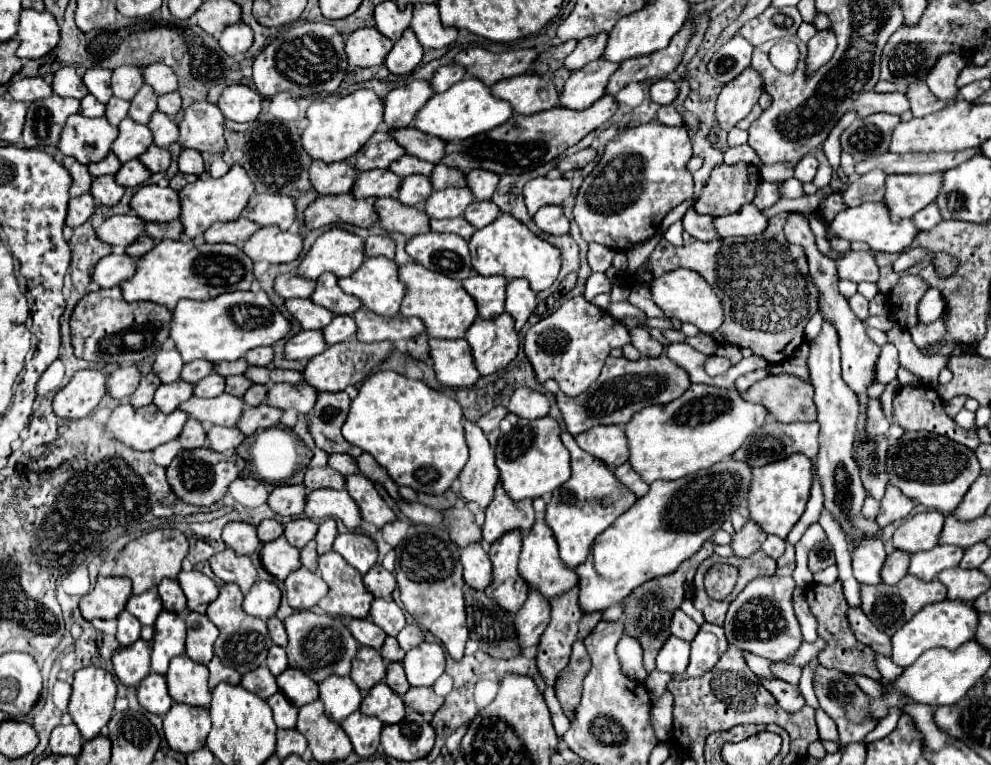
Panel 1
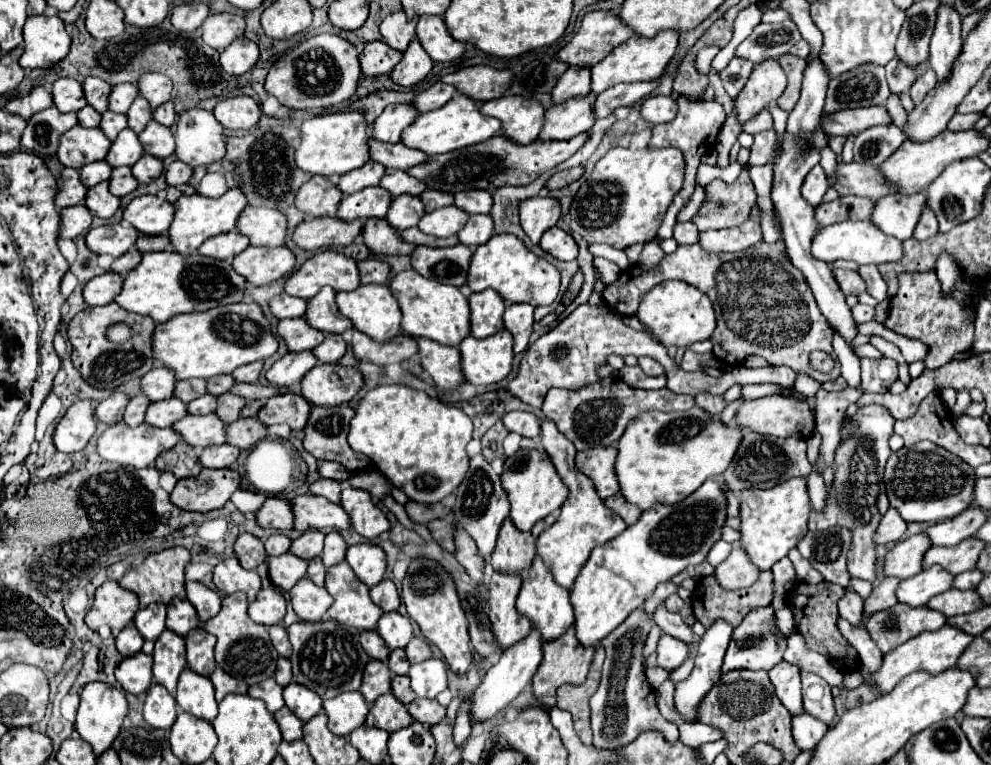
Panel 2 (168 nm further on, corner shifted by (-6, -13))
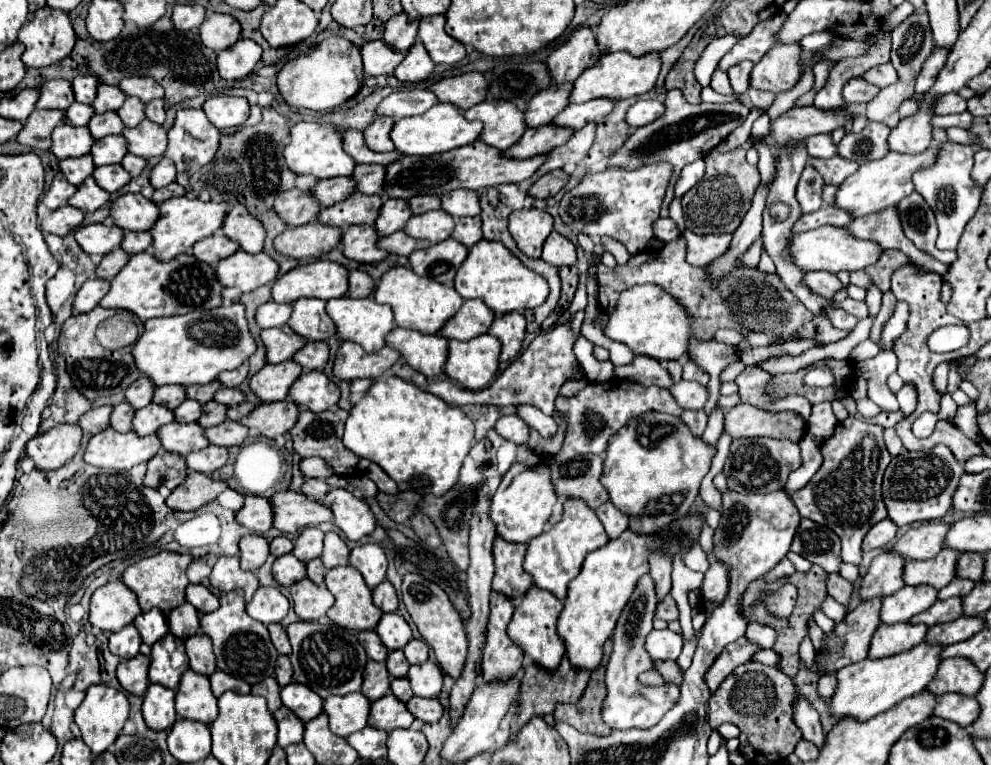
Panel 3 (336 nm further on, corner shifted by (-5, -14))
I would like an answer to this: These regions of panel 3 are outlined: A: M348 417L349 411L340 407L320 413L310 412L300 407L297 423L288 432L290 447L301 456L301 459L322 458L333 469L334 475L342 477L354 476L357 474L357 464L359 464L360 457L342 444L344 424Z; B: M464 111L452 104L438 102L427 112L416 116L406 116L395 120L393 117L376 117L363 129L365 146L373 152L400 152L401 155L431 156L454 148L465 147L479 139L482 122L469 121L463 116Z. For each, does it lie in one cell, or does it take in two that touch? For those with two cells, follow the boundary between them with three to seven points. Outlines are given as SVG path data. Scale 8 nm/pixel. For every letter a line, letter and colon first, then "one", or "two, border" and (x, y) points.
A: one
B: two, border (396, 120), (388, 134), (395, 150)

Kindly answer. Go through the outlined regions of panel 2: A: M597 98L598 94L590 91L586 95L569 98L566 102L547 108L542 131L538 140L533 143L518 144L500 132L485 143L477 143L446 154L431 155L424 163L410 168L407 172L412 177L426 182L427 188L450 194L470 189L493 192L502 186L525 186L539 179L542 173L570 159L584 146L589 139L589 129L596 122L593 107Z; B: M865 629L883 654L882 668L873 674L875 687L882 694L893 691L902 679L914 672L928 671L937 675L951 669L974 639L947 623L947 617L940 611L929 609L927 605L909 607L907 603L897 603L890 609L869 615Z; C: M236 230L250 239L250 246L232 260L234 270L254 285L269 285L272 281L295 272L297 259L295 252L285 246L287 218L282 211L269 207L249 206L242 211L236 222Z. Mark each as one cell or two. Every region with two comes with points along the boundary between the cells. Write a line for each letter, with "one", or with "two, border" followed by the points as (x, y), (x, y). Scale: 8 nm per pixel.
A: two, border (588, 132), (582, 131), (570, 138), (564, 139), (538, 140)
B: two, border (946, 622), (935, 630), (923, 630), (883, 654)
C: two, border (250, 246), (267, 246), (284, 246)

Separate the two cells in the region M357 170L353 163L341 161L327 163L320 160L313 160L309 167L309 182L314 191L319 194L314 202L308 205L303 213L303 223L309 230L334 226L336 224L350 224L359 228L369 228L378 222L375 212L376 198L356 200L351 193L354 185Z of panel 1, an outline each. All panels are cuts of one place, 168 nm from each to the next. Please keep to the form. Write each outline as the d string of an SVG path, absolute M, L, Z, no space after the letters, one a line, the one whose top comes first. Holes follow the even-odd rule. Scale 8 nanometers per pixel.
M313 160L309 167L309 182L322 196L351 193L356 175L353 163L346 161L327 163Z
M352 193L343 195L319 195L303 213L303 223L309 230L350 224L369 228L378 222L375 212L376 198L356 200Z

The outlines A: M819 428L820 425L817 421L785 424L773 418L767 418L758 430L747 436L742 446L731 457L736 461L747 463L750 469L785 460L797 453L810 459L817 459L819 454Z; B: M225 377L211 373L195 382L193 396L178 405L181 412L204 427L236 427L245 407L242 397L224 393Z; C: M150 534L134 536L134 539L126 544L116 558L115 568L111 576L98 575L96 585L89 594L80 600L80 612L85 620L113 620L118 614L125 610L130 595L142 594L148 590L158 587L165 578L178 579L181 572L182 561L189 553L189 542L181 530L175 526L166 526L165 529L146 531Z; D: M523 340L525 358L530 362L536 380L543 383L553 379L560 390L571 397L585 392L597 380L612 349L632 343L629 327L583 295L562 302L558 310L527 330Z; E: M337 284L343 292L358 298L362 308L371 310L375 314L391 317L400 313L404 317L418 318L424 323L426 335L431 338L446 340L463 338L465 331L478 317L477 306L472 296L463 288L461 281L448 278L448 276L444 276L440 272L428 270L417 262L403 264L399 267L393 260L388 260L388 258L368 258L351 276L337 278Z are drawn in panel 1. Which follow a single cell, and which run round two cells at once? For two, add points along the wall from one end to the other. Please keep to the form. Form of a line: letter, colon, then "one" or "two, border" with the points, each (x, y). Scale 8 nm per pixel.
A: one
B: two, border (223, 393), (206, 398), (193, 395)
C: two, border (111, 576), (127, 577), (130, 580), (133, 594)
D: one
E: two, border (399, 267), (397, 269), (397, 278), (404, 285), (404, 295), (399, 305), (399, 312)

